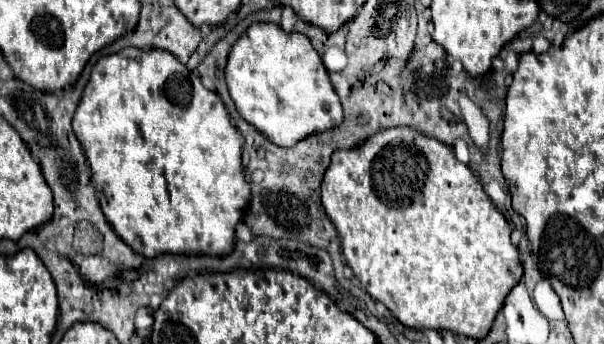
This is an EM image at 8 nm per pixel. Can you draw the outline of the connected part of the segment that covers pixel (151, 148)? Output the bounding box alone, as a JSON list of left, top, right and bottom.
[74,48,250,258]

